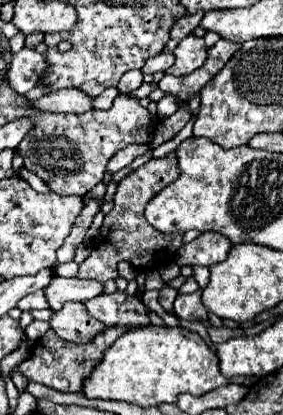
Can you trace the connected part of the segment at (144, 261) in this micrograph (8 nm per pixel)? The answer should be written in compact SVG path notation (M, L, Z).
M173 151L171 155L171 165L169 165L169 157L161 157L161 159L151 159L145 165L141 165L137 171L133 171L131 175L127 175L125 179L119 181L117 193L115 193L115 207L111 213L105 215L105 221L99 229L99 237L95 239L93 247L91 247L91 255L79 263L79 279L95 279L95 281L109 281L109 279L117 279L117 263L119 261L127 261L131 263L135 269L157 269L169 261L175 259L177 251L183 245L183 233L173 233L173 235L161 235L161 231L153 229L143 211L149 203L149 199L153 195L157 195L157 191L165 189L165 185L173 183L173 179L177 179L179 175L179 167L177 167L177 155Z

